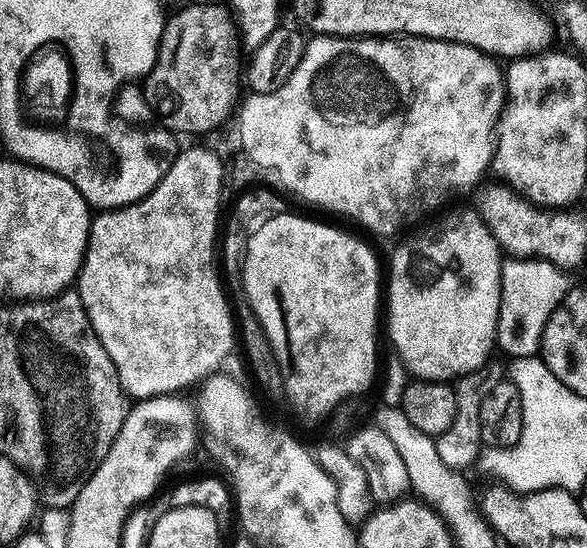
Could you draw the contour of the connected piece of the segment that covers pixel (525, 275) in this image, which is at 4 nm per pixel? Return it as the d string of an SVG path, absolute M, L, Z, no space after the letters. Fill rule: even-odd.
M537 257L508 258L503 261L500 269L499 316L496 327L496 343L499 351L502 350L510 358L532 357L539 353L545 324L569 290L570 281L565 276L567 275L553 263Z

